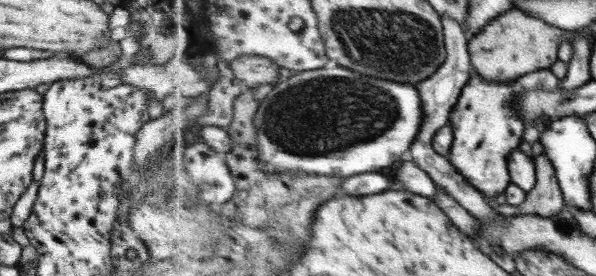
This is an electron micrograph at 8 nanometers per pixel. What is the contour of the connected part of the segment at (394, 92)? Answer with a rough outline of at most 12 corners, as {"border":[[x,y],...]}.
{"border":[[337,64],[254,116],[273,174],[350,177],[410,151],[418,84]]}

